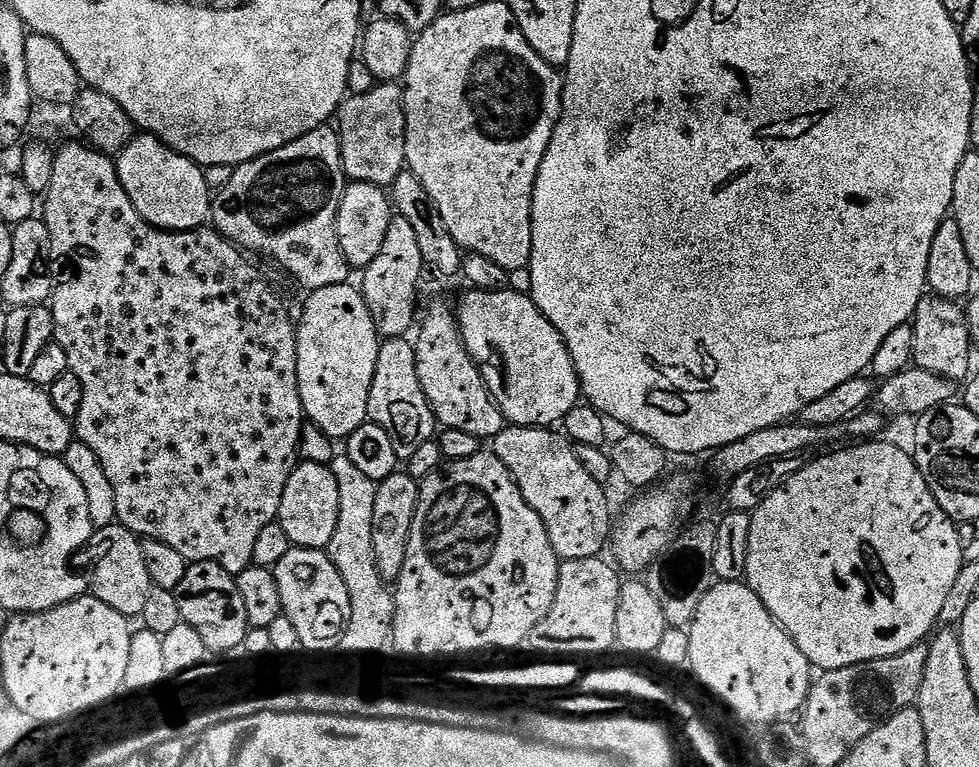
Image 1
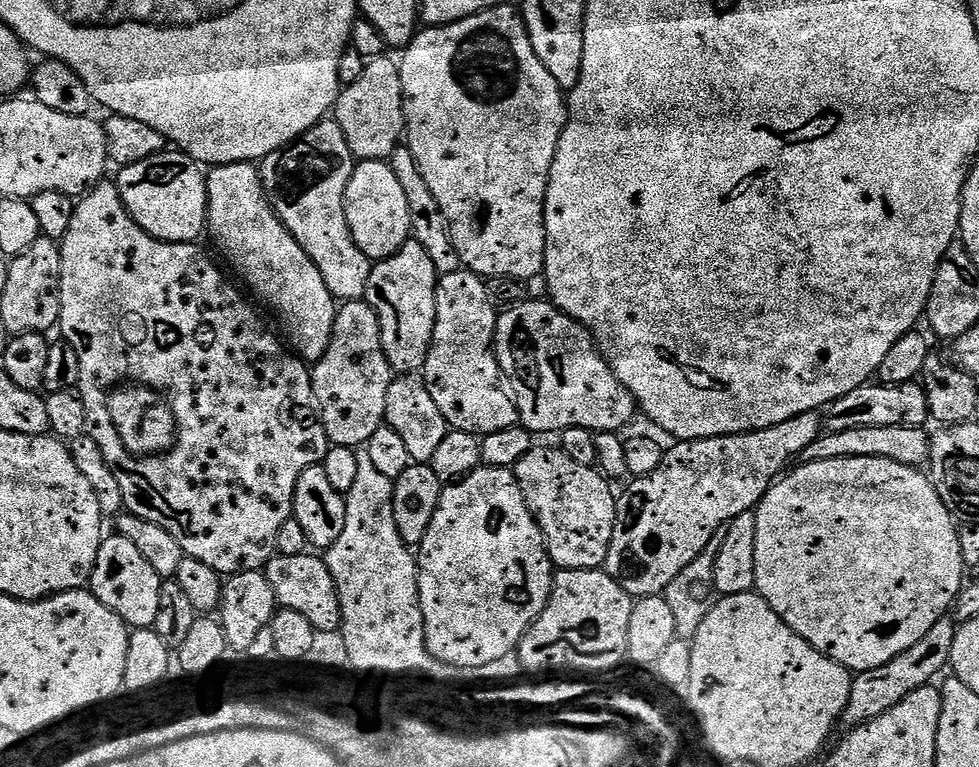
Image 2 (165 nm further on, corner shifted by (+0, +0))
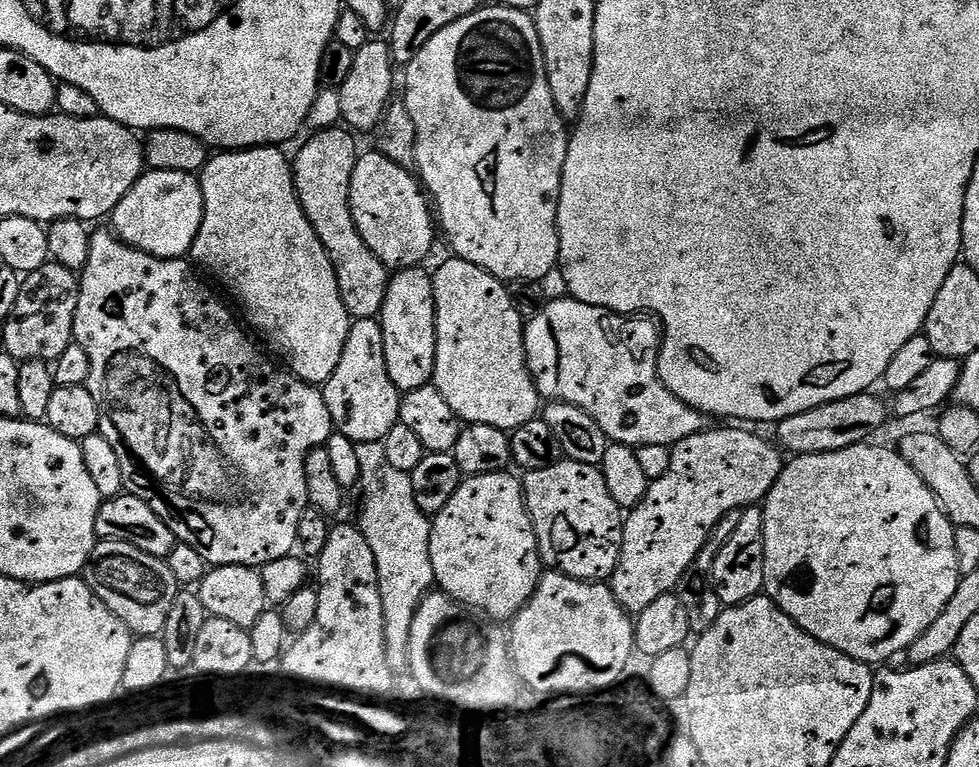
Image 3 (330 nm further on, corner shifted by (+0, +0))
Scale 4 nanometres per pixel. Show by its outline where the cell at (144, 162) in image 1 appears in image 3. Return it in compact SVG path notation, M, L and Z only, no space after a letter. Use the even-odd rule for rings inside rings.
M157 168L145 171L130 194L118 202L110 217L110 228L132 248L163 260L179 260L191 253L194 238L198 238L202 226L203 213L200 181L193 173Z

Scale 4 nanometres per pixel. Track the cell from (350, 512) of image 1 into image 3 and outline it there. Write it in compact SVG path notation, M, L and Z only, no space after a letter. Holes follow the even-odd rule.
M366 442L355 451L361 470L368 472L368 496L380 507L380 512L362 513L358 527L366 542L370 542L370 550L374 550L384 622L389 627L391 653L394 654L394 662L400 662L404 655L405 640L408 639L410 626L414 622L414 614L436 578L430 562L432 522L416 495L411 475L392 464L384 453L381 442Z

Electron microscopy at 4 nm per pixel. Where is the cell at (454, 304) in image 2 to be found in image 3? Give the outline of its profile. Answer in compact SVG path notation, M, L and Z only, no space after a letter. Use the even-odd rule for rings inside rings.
M451 258L432 276L434 306L436 307L436 365L432 375L436 389L450 402L465 425L494 426L506 433L526 426L537 419L542 408L542 397L536 388L536 379L528 369L528 355L524 341L526 316L520 313L514 297L508 293L509 285L494 278L482 266Z

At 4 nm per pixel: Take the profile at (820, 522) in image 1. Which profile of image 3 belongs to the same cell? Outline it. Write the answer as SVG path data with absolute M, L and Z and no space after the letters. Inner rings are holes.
M872 442L851 444L837 452L815 452L809 456L789 459L762 501L764 510L764 587L763 591L784 613L806 634L818 642L860 660L869 666L880 666L883 660L891 656L907 653L910 642L946 610L946 602L954 598L954 590L960 585L958 554L954 550L956 528L949 522L948 516L940 509L940 503L932 491L918 478L918 474L901 458L899 451L879 448Z

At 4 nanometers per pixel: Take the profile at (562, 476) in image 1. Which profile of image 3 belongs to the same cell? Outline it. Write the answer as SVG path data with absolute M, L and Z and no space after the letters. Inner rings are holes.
M561 458L557 464L523 475L524 500L536 531L541 561L576 580L611 581L620 561L625 517L618 502L610 498L603 471L594 464Z

